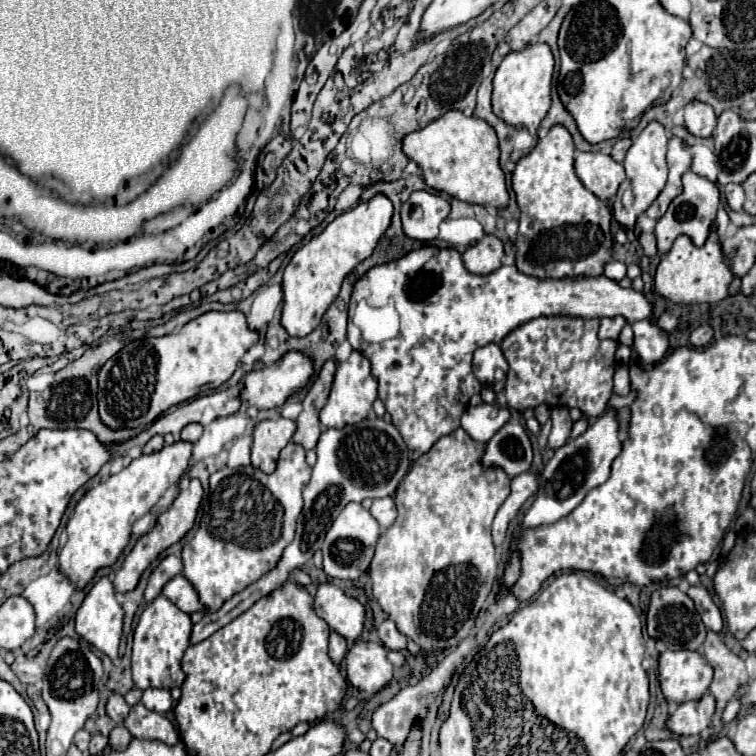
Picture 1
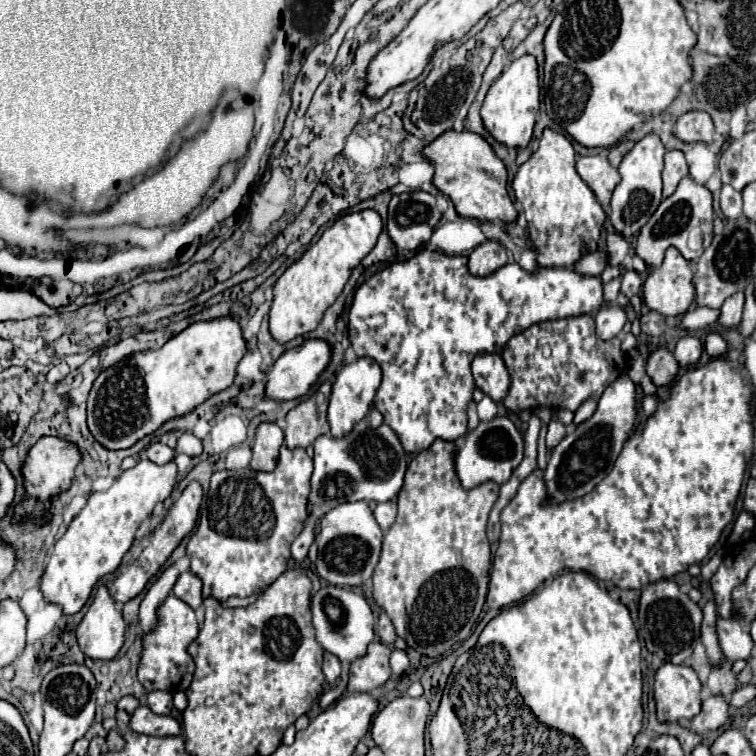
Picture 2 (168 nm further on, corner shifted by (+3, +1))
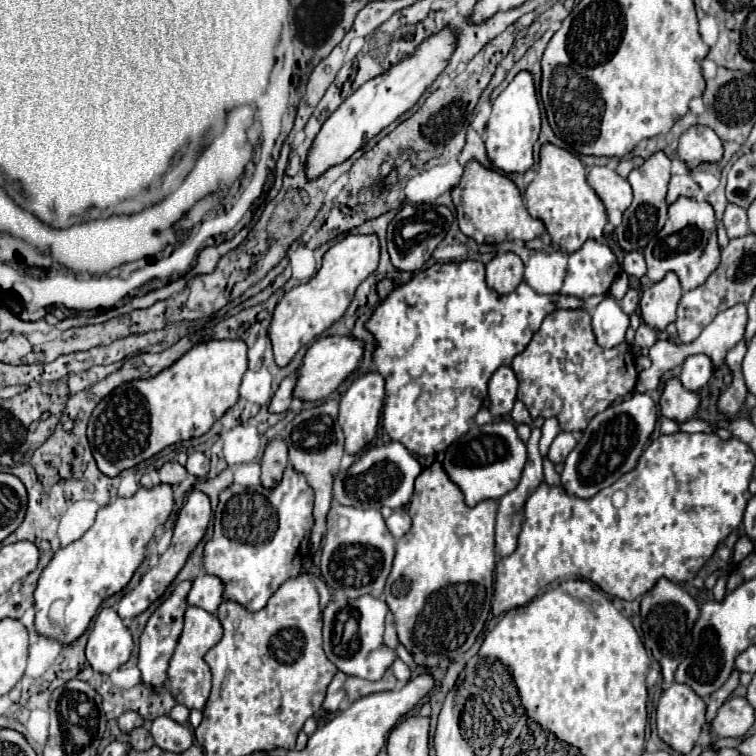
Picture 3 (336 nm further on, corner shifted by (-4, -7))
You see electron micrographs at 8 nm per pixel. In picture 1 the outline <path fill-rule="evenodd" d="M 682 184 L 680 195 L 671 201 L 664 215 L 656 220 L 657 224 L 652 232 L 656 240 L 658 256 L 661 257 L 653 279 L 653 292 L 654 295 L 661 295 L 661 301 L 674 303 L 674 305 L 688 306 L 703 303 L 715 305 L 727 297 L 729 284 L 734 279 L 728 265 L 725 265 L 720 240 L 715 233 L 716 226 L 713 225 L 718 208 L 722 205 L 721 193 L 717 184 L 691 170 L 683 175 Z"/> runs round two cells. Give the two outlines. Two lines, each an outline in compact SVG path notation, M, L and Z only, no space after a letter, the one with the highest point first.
M689 170L682 178L683 189L680 195L677 195L664 215L656 220L655 229L653 229L656 240L658 256L664 256L673 246L673 242L681 235L687 235L691 238L693 245L702 247L708 241L711 226L714 224L718 208L722 205L720 200L721 193L717 184L709 179L701 177Z
M712 225L708 241L697 247L687 235L675 239L671 249L661 257L653 279L654 295L661 295L661 301L679 306L709 304L715 305L727 297L733 274L725 265L720 240L716 236L716 226Z

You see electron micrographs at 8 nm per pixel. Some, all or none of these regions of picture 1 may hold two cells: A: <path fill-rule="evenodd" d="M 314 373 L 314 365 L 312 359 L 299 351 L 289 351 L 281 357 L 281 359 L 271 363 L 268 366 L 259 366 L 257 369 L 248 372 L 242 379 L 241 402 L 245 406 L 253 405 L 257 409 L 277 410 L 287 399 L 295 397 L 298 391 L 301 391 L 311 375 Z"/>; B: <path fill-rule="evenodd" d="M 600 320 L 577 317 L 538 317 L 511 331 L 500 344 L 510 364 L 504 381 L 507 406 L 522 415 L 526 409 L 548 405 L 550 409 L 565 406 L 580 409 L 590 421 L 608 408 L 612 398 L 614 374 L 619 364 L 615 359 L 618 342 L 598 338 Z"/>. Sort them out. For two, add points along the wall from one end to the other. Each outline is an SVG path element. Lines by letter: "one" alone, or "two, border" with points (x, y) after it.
A: one
B: one

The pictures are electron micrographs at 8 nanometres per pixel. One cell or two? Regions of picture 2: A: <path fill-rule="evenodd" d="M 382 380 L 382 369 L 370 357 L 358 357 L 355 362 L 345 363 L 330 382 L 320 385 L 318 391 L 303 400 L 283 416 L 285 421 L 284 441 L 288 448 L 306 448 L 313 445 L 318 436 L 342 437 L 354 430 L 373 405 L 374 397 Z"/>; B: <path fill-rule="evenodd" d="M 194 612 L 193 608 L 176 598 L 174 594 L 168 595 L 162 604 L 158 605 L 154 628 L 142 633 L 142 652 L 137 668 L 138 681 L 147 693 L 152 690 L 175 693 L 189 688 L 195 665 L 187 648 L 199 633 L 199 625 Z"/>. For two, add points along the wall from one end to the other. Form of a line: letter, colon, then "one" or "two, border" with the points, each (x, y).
A: two, border (330, 384), (326, 408), (326, 420), (330, 433)
B: one

